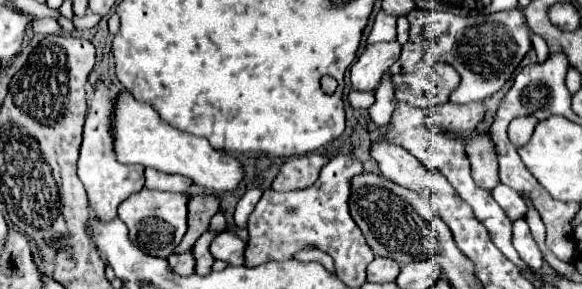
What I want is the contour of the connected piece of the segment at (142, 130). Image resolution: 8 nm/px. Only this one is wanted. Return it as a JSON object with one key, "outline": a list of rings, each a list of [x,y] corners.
{"outline":[[[121,92],[115,102],[113,134],[117,158],[123,164],[143,164],[159,172],[181,174],[191,178],[195,184],[211,190],[213,194],[235,192],[239,184],[245,180],[243,164],[237,158],[211,148],[211,144],[205,138],[195,138],[163,122],[159,114],[151,110],[151,106],[135,100],[129,92]]]}

